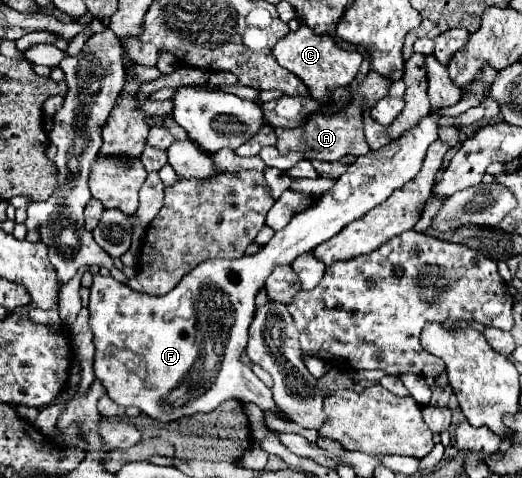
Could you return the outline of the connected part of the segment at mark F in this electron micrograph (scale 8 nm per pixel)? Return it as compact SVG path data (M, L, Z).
M429 114L429 116L425 116L413 130L405 130L405 134L401 134L401 136L399 136L397 140L393 140L391 144L387 144L387 146L383 146L383 148L379 148L379 150L373 150L373 152L369 152L369 154L365 154L365 156L359 156L359 158L349 166L349 170L347 170L343 176L337 178L335 186L333 186L327 194L319 196L319 200L317 200L313 206L309 206L307 210L303 210L303 212L299 212L297 216L293 216L291 222L289 222L283 230L275 232L275 236L269 240L269 244L265 244L255 256L243 256L243 258L239 258L239 260L205 260L205 262L201 262L199 266L195 266L195 268L193 268L169 294L165 294L165 296L149 296L149 294L145 296L145 294L137 294L135 290L129 290L129 286L117 282L117 280L111 278L111 276L101 276L101 274L93 276L91 300L89 300L89 306L87 306L87 308L89 308L89 328L91 328L91 332L93 332L93 344L95 344L95 366L93 366L93 368L95 368L95 378L105 386L107 396L109 396L115 404L119 404L119 406L135 406L135 408L139 408L143 414L147 414L149 418L155 418L155 420L159 420L159 422L173 422L173 420L179 420L179 418L183 418L183 416L191 416L191 414L199 414L199 412L213 412L221 402L225 402L225 400L229 400L229 398L237 398L239 402L253 402L253 404L257 404L263 412L271 412L273 416L289 422L291 418L289 418L285 412L281 412L281 410L277 408L277 404L273 402L271 390L253 374L251 366L247 366L247 364L243 364L243 362L239 360L241 352L243 352L245 346L247 346L249 322L253 320L253 314L255 314L255 294L259 292L261 286L265 286L265 278L267 278L267 274L273 272L275 266L279 266L279 264L291 264L297 256L313 250L313 248L319 246L321 242L327 242L329 238L333 238L335 234L339 234L339 230L343 230L349 222L365 216L371 208L375 208L375 206L379 206L381 202L385 202L397 188L401 188L401 186L407 184L411 178L415 178L415 174L421 170L421 162L423 162L423 158L425 158L425 152L427 152L429 144L439 138L439 134L437 134L437 120L439 120L437 114Z

